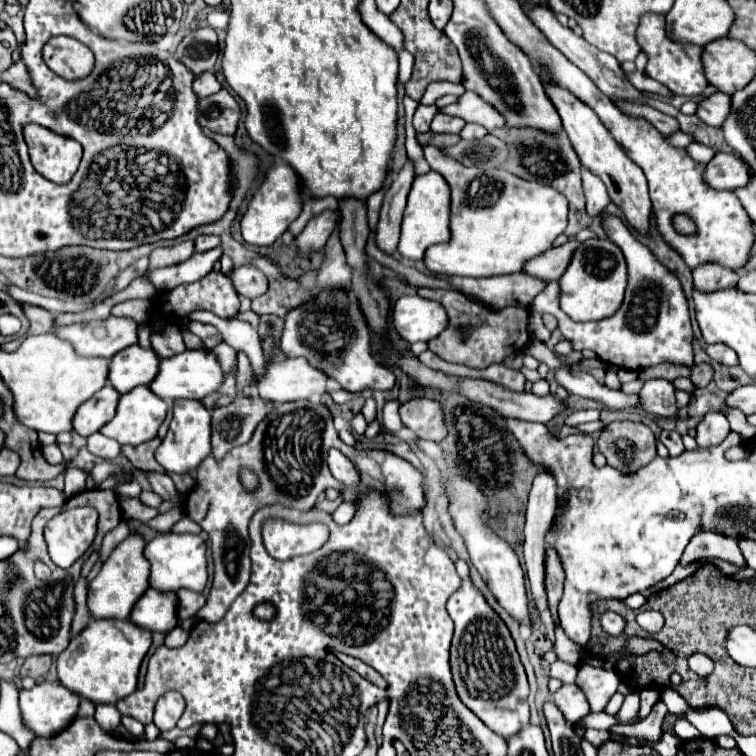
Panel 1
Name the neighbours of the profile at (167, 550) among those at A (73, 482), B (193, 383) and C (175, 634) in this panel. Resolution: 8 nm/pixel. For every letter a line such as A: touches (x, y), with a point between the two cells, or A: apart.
A: apart
B: apart
C: apart

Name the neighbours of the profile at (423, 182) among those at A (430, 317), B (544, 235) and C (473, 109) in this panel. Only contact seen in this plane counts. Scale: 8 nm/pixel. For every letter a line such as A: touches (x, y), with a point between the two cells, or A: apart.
A: apart
B: touches (449, 212)
C: apart

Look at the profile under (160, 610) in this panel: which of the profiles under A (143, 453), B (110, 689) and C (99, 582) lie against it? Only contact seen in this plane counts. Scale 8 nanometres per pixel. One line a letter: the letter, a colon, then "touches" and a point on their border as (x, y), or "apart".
A: apart
B: touches (138, 626)
C: touches (136, 602)

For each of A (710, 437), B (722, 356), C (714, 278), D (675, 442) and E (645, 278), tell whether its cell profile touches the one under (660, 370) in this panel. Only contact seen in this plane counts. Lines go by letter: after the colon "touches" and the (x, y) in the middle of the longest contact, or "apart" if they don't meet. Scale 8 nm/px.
A: apart
B: apart
C: apart
D: apart
E: touches (663, 362)

